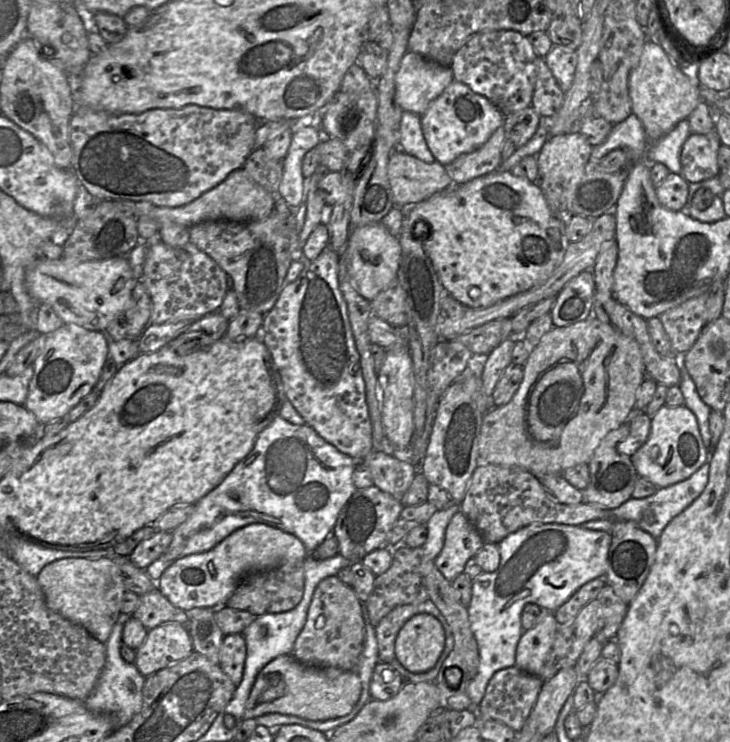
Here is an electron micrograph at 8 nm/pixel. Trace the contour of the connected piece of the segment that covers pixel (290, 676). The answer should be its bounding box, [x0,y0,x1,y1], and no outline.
[243,654,362,721]

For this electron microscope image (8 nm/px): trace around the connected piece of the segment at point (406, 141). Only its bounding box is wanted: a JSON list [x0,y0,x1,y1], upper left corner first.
[398,111,435,163]

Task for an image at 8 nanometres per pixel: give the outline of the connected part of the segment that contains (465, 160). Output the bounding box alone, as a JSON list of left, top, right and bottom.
[444,125,505,185]

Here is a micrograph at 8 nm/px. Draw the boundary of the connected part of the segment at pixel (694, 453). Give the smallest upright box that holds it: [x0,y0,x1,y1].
[630,404,709,488]

